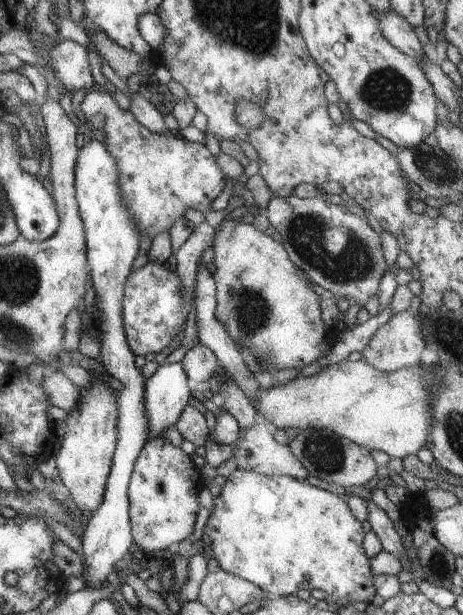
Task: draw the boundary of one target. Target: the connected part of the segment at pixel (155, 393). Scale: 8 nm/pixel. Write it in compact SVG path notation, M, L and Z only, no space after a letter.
M161 363L145 383L145 411L149 419L149 439L162 437L167 427L176 426L188 405L192 384L187 381L183 363Z

